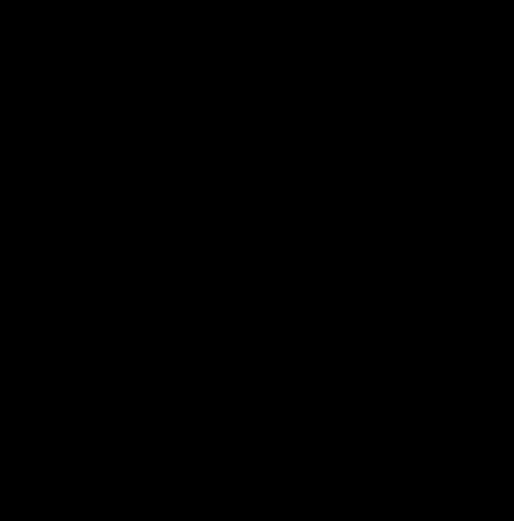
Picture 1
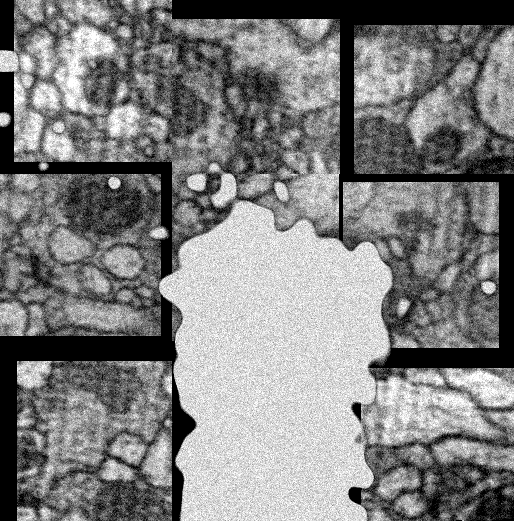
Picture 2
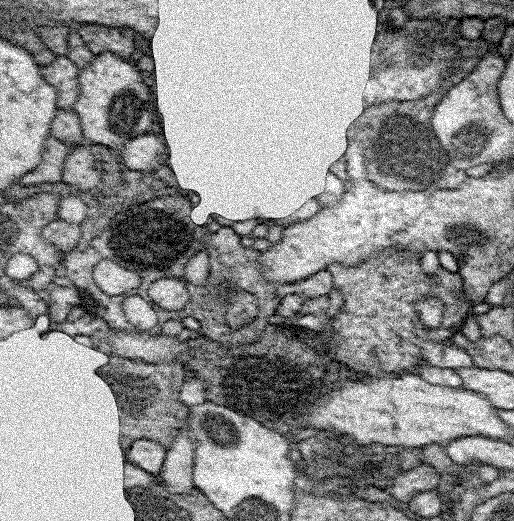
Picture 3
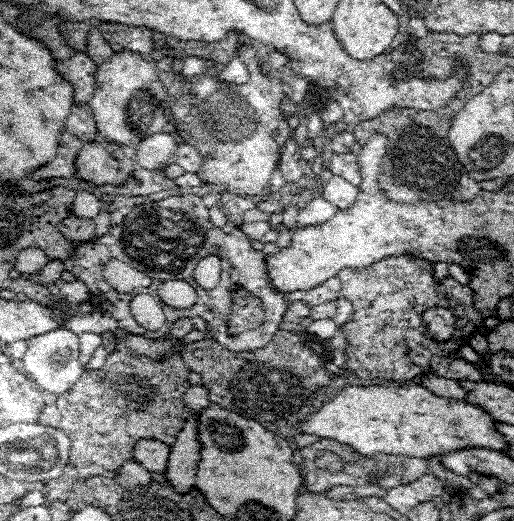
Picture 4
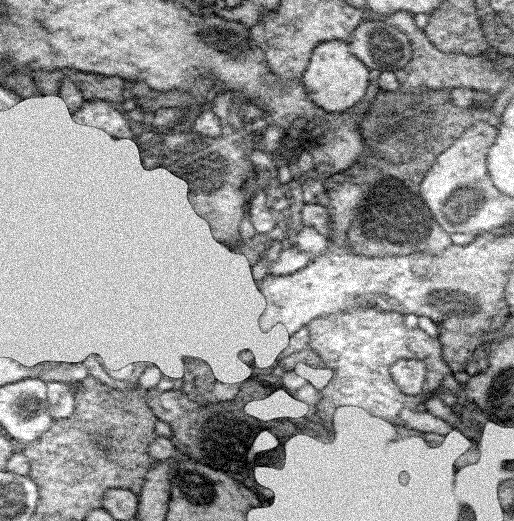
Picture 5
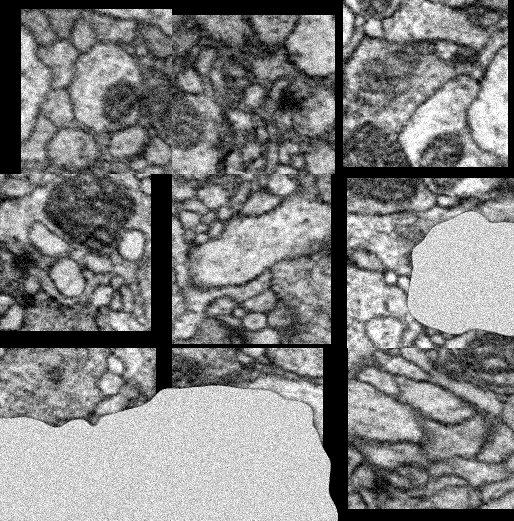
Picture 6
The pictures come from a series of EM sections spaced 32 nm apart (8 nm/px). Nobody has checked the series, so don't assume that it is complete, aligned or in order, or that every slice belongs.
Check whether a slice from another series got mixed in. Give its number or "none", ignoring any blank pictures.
none

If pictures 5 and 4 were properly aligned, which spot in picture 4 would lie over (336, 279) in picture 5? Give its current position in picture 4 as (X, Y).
(366, 227)

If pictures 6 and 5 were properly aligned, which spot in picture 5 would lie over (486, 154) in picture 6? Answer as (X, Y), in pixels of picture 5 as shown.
(509, 199)

